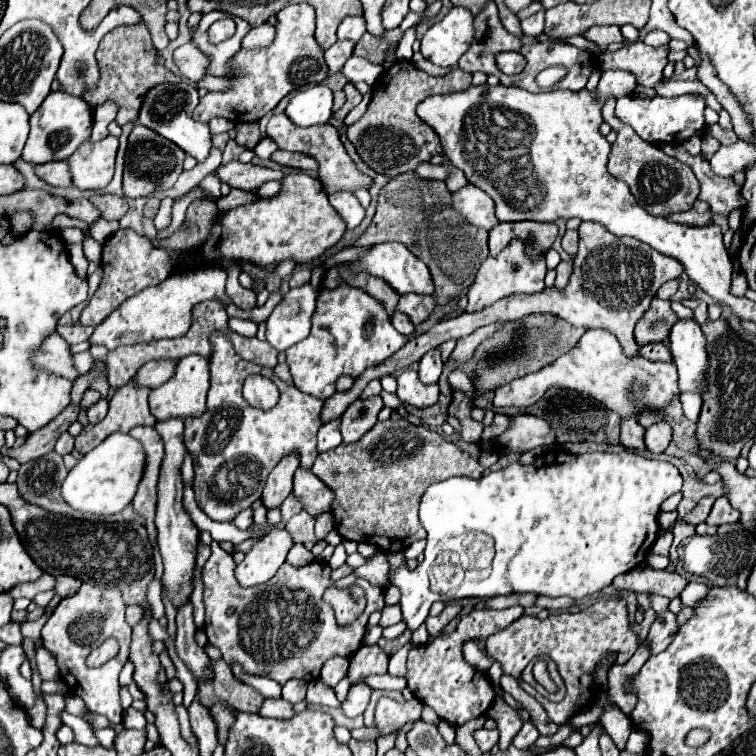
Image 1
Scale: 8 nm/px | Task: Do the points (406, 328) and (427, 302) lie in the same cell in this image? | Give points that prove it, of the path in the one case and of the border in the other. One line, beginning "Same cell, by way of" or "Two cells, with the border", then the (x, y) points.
Two cells, with the border (395, 310), (401, 311), (402, 313), (408, 315), (410, 321), (412, 321), (412, 323), (415, 326)

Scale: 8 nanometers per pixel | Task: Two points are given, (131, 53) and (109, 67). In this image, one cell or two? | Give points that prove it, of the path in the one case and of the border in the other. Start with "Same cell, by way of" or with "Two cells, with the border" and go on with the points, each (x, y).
Same cell, by way of (120, 56)

